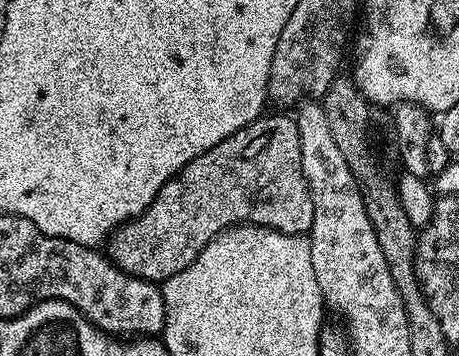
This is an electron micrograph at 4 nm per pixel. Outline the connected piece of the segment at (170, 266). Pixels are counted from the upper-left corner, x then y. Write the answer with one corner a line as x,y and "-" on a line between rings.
263,115
251,125
228,135
228,139
216,143
216,147
204,151
204,155
192,159
192,163
182,168
176,177
164,183
156,199
152,199
150,206
139,217
125,221
114,230
108,241
108,256
128,275
161,283
176,275
176,271
184,271
184,267
188,267
188,263
204,251
207,243
226,229
233,229
235,225
262,225
281,233
306,235
312,227
313,214
314,204
300,159
300,131
293,116

